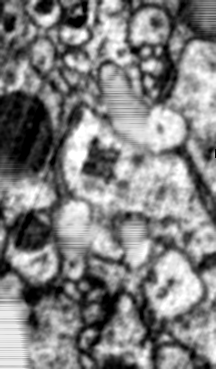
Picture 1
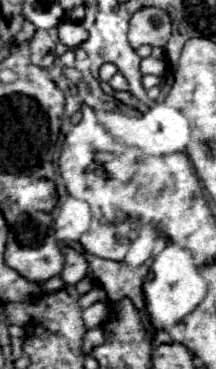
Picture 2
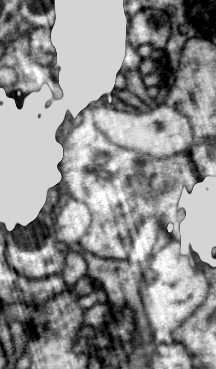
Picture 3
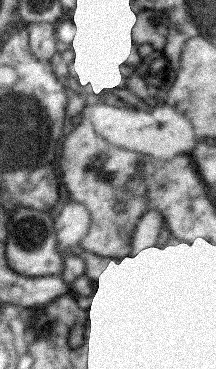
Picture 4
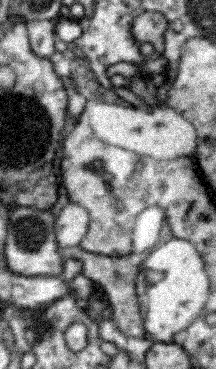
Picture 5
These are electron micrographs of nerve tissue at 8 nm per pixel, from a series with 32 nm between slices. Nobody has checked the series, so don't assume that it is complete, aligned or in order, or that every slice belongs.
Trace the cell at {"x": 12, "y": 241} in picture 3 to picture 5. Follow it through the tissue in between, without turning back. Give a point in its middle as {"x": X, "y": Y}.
{"x": 31, "y": 249}

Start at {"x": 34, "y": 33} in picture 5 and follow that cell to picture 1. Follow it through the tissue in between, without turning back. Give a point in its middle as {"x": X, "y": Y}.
{"x": 43, "y": 55}

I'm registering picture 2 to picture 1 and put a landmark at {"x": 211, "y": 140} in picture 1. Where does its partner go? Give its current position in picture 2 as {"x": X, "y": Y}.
{"x": 211, "y": 140}

